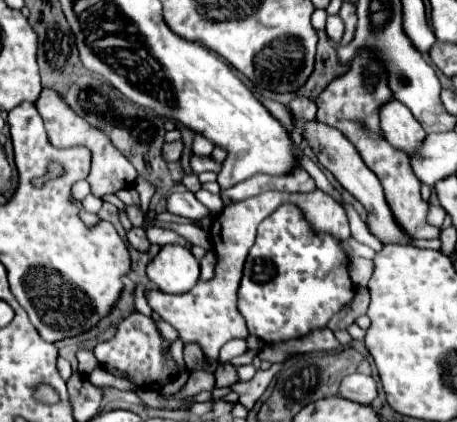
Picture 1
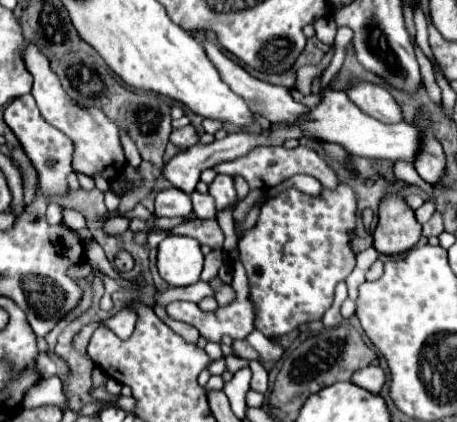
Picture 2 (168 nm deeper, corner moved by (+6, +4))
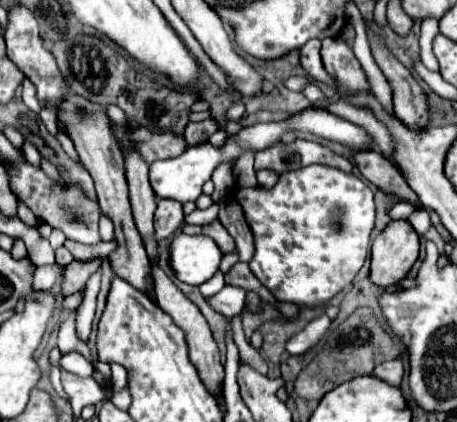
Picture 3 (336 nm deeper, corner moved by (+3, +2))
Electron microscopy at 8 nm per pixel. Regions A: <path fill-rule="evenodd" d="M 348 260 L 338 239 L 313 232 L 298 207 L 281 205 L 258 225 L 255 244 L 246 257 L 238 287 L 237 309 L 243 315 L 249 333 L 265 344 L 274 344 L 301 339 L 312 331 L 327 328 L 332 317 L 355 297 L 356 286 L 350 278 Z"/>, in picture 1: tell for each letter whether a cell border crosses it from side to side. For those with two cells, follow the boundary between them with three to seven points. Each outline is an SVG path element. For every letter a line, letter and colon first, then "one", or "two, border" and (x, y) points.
A: one

